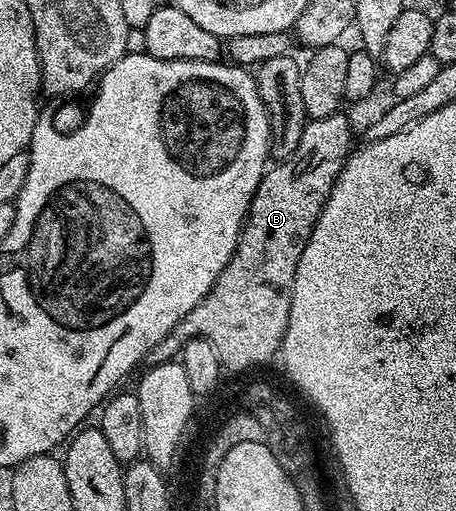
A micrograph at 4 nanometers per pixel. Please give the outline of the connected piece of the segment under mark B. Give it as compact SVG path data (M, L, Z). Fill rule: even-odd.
M344 113L308 119L305 122L302 138L298 140L298 149L294 149L290 157L279 160L265 170L262 181L248 206L248 216L244 218L244 228L240 231L230 261L224 266L222 273L218 273L206 297L202 297L202 301L198 301L198 305L194 305L194 309L190 309L190 313L182 317L180 324L166 338L158 345L154 345L154 349L147 357L149 364L175 360L180 354L180 348L191 339L210 341L210 345L214 345L218 353L221 364L227 370L229 367L232 373L237 373L240 368L260 362L261 359L271 355L273 348L284 341L284 334L288 328L290 297L294 289L294 273L298 269L298 257L302 257L302 249L306 249L306 241L310 241L310 233L353 147L352 127L348 124Z

